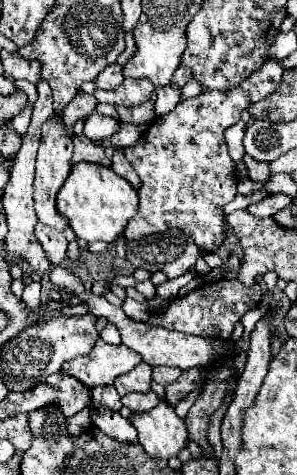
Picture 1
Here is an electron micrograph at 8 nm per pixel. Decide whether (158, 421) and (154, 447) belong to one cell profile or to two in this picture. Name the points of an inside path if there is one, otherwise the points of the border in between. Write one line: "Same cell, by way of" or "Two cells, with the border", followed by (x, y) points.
Same cell, by way of (157, 438)

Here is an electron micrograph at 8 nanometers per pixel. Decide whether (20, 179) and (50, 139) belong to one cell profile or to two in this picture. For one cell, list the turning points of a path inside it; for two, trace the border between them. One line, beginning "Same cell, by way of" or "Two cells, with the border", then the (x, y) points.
Two cells, with the border (38, 221), (38, 217), (34, 208), (34, 178), (36, 173), (36, 158), (39, 150), (43, 123), (46, 123), (56, 112)

